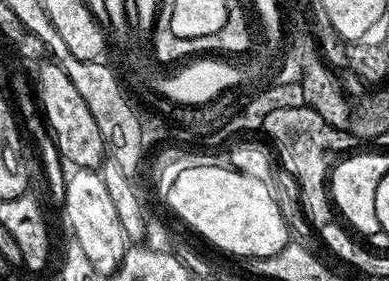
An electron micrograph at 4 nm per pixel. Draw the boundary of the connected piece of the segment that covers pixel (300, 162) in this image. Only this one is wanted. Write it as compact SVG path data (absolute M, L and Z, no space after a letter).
M272 111L269 123L263 123L260 130L264 138L273 142L277 162L295 179L300 191L302 213L313 228L317 223L334 222L335 208L329 197L329 173L339 160L352 152L349 143L353 139L345 139L345 135L337 135L333 127L325 127L313 111Z

